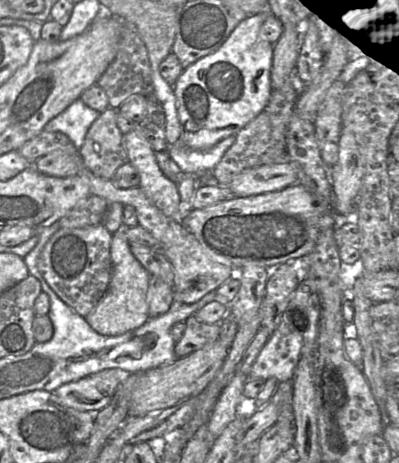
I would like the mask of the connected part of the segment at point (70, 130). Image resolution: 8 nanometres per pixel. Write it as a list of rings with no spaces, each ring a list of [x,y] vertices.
[[[78,98],[63,112],[51,119],[45,125],[44,130],[67,135],[79,150],[90,126],[100,114],[99,111],[90,108],[81,98]]]

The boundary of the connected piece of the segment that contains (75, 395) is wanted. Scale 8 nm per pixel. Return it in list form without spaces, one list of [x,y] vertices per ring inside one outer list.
[[[106,369],[81,379],[61,385],[54,393],[66,406],[79,411],[97,413],[108,405],[119,384],[124,379],[124,372],[119,369]]]

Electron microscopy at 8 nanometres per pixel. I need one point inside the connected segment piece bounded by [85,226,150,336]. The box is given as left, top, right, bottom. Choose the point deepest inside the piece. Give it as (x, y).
(124, 307)

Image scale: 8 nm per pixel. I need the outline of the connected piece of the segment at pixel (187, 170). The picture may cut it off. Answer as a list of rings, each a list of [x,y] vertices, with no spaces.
[[[231,135],[207,150],[196,150],[177,143],[169,147],[168,153],[184,174],[197,176],[211,172],[235,139],[236,136]]]

